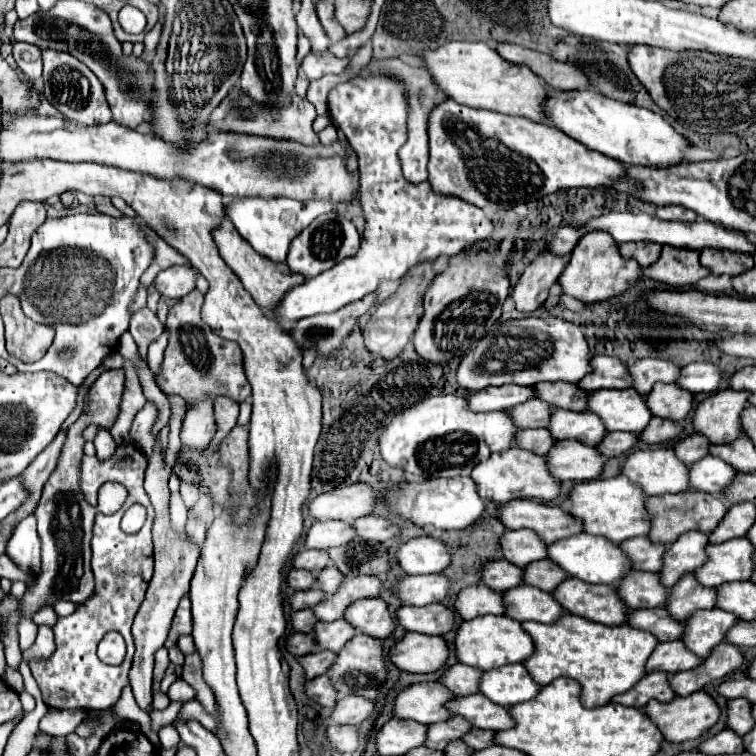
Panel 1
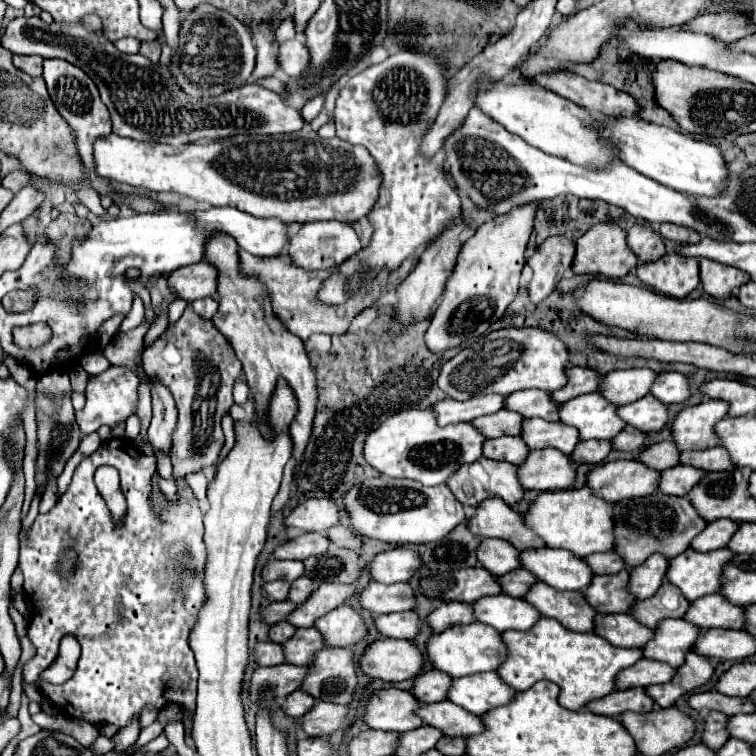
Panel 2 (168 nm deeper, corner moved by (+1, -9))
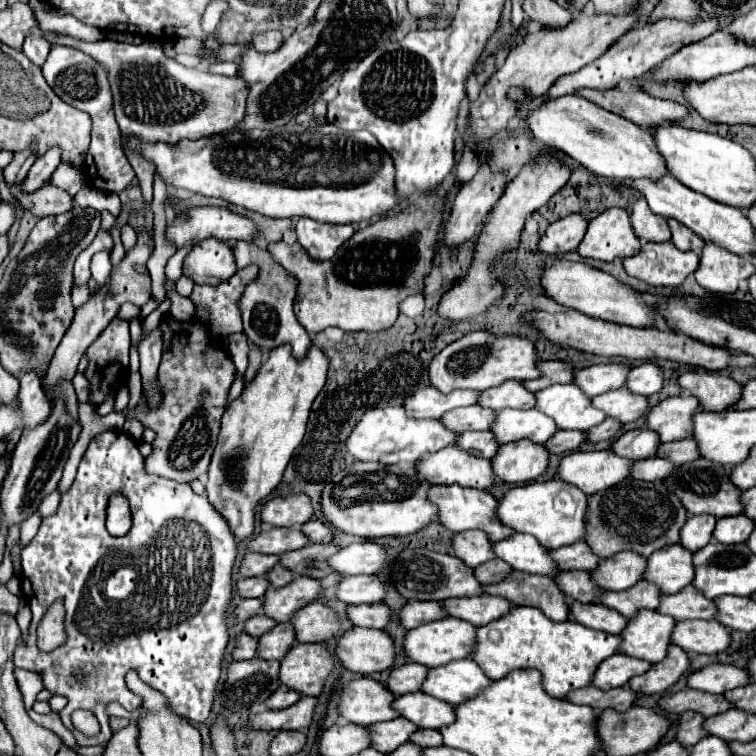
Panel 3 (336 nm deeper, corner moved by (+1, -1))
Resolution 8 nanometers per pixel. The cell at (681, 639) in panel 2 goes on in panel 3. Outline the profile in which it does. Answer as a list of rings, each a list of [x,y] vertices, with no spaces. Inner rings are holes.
[[[639,611],[629,627],[623,631],[623,651],[625,655],[645,659],[649,663],[659,663],[667,657],[671,645],[671,633],[675,629],[675,619],[661,615],[657,611]]]

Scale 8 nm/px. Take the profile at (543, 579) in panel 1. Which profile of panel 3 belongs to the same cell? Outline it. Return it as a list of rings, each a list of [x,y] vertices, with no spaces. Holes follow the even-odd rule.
[[[493,559],[491,563],[483,563],[475,569],[475,577],[479,577],[479,583],[483,585],[491,585],[491,583],[501,583],[509,573],[511,573],[511,565],[505,563],[503,559]]]

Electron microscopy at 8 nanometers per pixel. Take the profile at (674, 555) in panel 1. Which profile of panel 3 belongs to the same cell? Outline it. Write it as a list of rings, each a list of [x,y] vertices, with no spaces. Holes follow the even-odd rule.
[[[621,551],[615,559],[605,559],[603,567],[591,571],[599,587],[607,591],[625,591],[643,581],[647,571],[647,559],[635,551]]]

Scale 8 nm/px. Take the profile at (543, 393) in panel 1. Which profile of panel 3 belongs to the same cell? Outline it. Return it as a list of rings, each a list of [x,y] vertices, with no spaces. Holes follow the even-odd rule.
[[[511,381],[511,383],[503,383],[503,387],[491,387],[491,389],[483,391],[477,405],[491,407],[493,411],[501,411],[507,407],[511,407],[511,409],[533,409],[537,405],[537,399],[531,391],[525,389],[523,383]]]

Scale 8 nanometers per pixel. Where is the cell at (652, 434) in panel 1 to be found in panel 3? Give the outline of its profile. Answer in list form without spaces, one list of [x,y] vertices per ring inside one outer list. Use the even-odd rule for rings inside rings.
[[[607,417],[599,427],[593,427],[593,431],[587,433],[589,441],[591,443],[599,443],[599,441],[613,441],[621,435],[623,431],[623,425],[617,421],[617,419],[611,419]]]

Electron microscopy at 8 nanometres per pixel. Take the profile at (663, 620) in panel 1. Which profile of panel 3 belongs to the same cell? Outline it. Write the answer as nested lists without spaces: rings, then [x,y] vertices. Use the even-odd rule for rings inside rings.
[[[571,601],[569,609],[571,609],[571,619],[579,621],[585,627],[605,631],[605,633],[611,633],[611,635],[621,635],[623,629],[627,627],[627,623],[629,623],[629,619],[623,617],[619,611],[603,607],[601,603],[583,605],[583,603]]]

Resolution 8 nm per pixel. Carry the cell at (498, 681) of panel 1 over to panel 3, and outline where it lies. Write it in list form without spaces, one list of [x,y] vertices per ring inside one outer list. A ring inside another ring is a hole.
[[[463,659],[459,663],[447,663],[431,669],[423,683],[423,691],[451,705],[459,705],[473,699],[489,685],[491,679],[483,675],[479,665],[473,659]]]

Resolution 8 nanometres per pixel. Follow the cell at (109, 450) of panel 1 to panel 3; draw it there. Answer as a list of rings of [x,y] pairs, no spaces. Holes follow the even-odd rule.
[[[111,495],[107,507],[107,531],[111,535],[125,535],[131,529],[131,509],[123,495]]]

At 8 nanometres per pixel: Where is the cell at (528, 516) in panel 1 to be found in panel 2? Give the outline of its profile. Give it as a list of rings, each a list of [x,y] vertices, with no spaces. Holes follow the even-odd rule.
[[[491,497],[485,499],[485,503],[479,503],[479,507],[475,507],[475,515],[469,517],[467,529],[471,529],[471,533],[479,539],[505,539],[519,551],[545,547],[539,535],[523,523],[523,517],[515,513],[509,505],[505,505],[499,497]]]

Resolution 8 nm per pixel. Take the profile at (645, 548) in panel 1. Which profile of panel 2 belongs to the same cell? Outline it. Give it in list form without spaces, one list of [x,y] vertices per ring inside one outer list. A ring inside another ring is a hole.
[[[613,551],[587,555],[587,557],[583,557],[583,561],[591,567],[593,575],[615,575],[621,569],[625,569],[623,559],[617,553],[613,553]]]

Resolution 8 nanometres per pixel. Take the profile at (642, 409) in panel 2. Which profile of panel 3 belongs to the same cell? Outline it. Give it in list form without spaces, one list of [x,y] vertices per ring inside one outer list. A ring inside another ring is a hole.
[[[621,387],[615,391],[607,391],[599,397],[593,397],[595,407],[605,411],[609,417],[619,419],[621,423],[631,423],[645,417],[651,411],[649,399],[645,395],[631,393],[629,389]]]

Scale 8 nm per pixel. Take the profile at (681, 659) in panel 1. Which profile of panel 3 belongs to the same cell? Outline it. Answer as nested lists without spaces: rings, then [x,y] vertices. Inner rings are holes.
[[[619,653],[619,655],[613,655],[611,659],[605,659],[599,665],[599,671],[595,671],[595,683],[593,685],[599,689],[621,687],[621,685],[627,685],[631,677],[643,675],[649,669],[651,669],[651,663]]]

